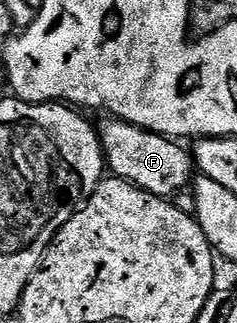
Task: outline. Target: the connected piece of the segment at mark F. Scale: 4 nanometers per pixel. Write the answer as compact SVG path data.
M108 117L107 122L98 123L99 139L103 145L105 166L114 177L132 182L137 188L147 193L165 198L174 199L175 195L184 193L193 182L193 158L190 153L182 150L178 141L154 134L122 122L120 118Z

